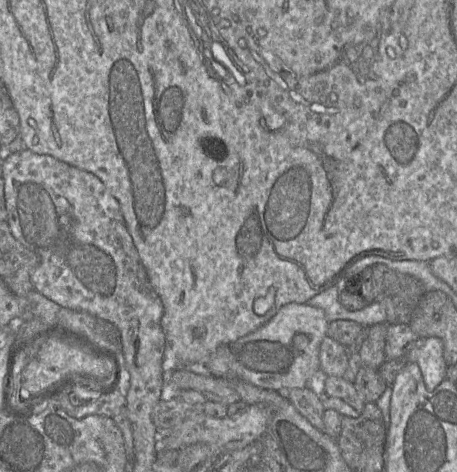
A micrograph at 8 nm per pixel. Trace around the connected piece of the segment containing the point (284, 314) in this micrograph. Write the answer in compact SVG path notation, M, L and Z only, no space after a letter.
M288 303L257 330L228 344L230 349L230 368L237 378L254 386L284 393L289 389L305 388L313 375L320 370L320 346L328 335L328 321L325 312L305 303Z

